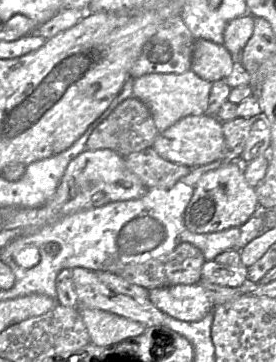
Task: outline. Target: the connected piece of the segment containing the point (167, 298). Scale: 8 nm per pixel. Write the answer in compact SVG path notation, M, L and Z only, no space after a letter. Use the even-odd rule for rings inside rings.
M198 284L154 288L148 294L160 311L185 322L200 321L215 307Z

